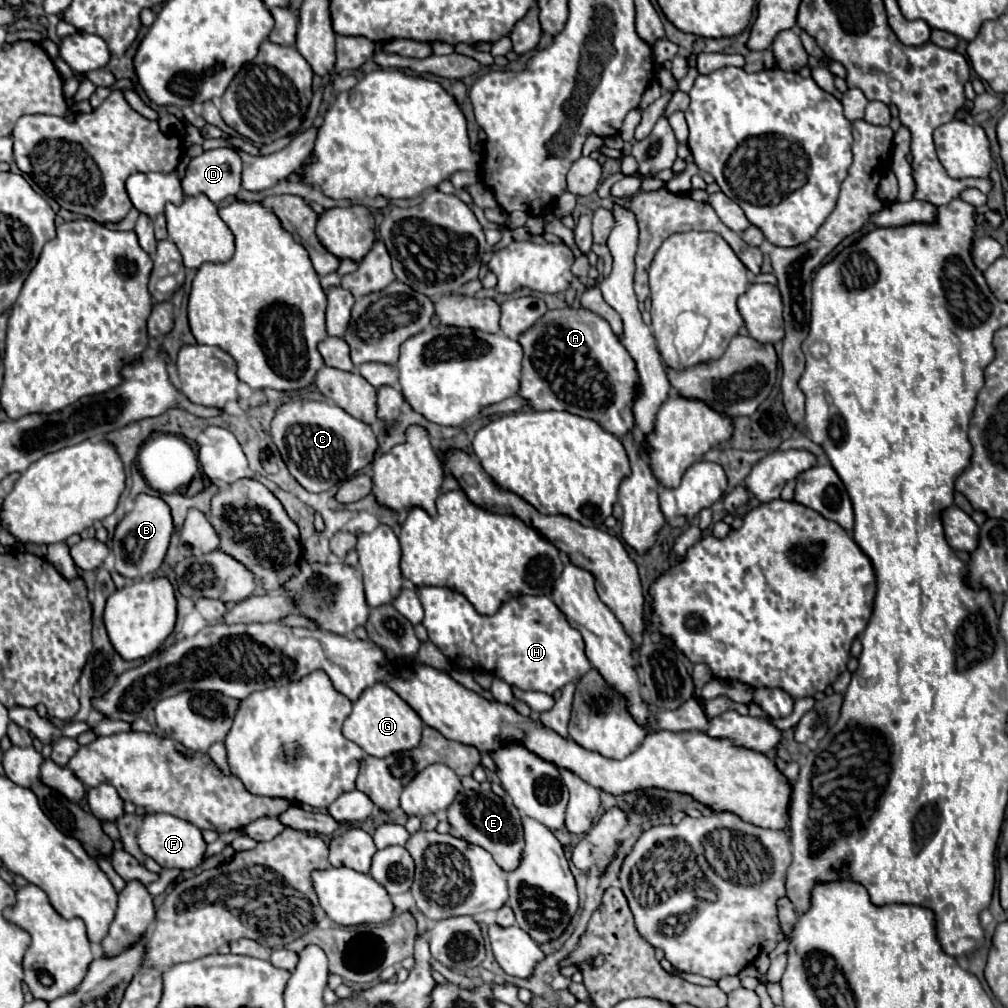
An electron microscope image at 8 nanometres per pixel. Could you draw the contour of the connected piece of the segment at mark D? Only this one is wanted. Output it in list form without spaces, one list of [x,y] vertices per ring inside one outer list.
[[[232,147],[204,151],[188,163],[182,189],[188,195],[206,195],[218,205],[228,195],[240,191],[240,173],[242,161]]]

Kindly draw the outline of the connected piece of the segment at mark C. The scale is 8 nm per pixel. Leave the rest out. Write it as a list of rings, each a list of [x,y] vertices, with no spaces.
[[[286,401],[278,405],[270,435],[290,475],[310,493],[328,491],[364,469],[378,447],[368,423],[352,417],[332,401]]]

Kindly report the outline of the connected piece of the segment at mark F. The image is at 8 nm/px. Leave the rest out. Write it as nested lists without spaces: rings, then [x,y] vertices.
[[[166,813],[144,817],[140,825],[138,845],[142,853],[152,857],[160,867],[174,867],[174,869],[196,869],[204,861],[204,851],[206,851],[206,841],[196,825]]]

